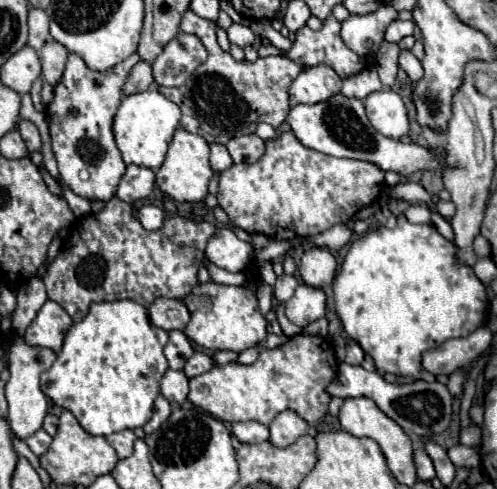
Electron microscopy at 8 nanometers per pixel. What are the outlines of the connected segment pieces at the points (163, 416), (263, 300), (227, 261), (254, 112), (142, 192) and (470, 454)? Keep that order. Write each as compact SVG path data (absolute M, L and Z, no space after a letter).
M158 395L156 397L156 401L154 401L154 411L152 411L152 417L146 421L146 425L144 425L144 431L146 431L146 435L150 435L150 433L154 433L166 419L168 419L168 415L170 415L170 403L168 403L168 399L164 397L164 395Z
M262 285L258 289L258 305L260 305L260 313L266 315L272 309L272 287L270 285Z
M230 227L218 229L206 245L206 257L210 259L210 263L232 273L248 269L252 251L252 245L240 241Z
M192 11L182 17L180 29L184 33L198 35L202 45L208 49L208 59L194 71L194 75L182 87L158 87L162 95L180 105L180 109L198 119L200 129L212 137L238 137L254 133L260 121L270 123L274 129L282 125L290 107L288 93L292 79L302 71L294 61L278 57L258 58L256 63L236 63L230 53L222 51L216 41L216 25Z
M128 165L124 177L120 179L116 197L126 201L126 203L134 203L138 199L148 197L152 193L152 187L154 187L152 169L138 167L138 165Z
M456 445L448 449L448 457L456 467L478 467L480 463L480 455L476 449L466 447L466 445Z

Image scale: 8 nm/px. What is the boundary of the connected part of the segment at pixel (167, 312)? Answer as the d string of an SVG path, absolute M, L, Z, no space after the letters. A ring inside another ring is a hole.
M158 297L148 307L148 315L150 315L150 321L164 331L184 329L190 319L190 313L182 301L166 299L166 297Z

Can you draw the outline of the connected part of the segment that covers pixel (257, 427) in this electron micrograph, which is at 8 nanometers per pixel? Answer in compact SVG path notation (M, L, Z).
M244 421L244 423L234 423L232 433L242 441L242 443L262 443L270 437L270 431L266 425L258 421Z

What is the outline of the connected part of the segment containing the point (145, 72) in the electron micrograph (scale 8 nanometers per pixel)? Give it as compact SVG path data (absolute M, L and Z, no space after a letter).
M138 61L126 81L126 87L124 87L124 93L130 95L130 93L138 93L138 91L146 91L150 85L154 83L154 77L152 77L152 65L146 63L146 61Z

